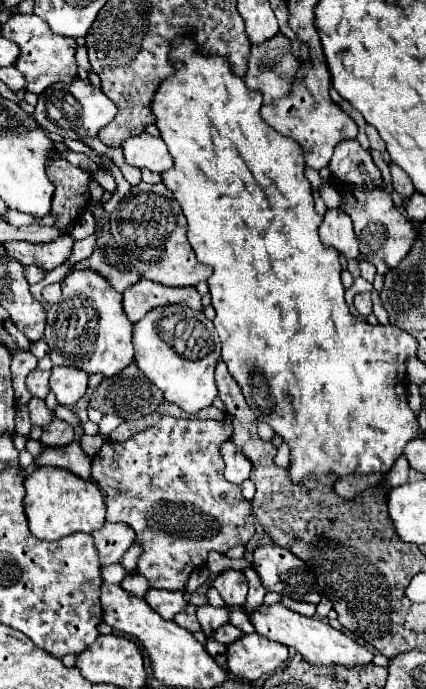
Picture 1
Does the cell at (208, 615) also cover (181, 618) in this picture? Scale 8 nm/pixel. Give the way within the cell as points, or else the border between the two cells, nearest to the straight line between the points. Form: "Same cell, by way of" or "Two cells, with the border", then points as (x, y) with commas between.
Two cells, with the border (196, 608), (196, 615), (198, 621), (201, 623), (201, 631)

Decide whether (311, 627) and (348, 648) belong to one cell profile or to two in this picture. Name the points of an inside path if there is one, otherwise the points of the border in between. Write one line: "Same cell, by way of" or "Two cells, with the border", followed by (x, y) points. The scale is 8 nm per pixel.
Same cell, by way of (340, 650)

